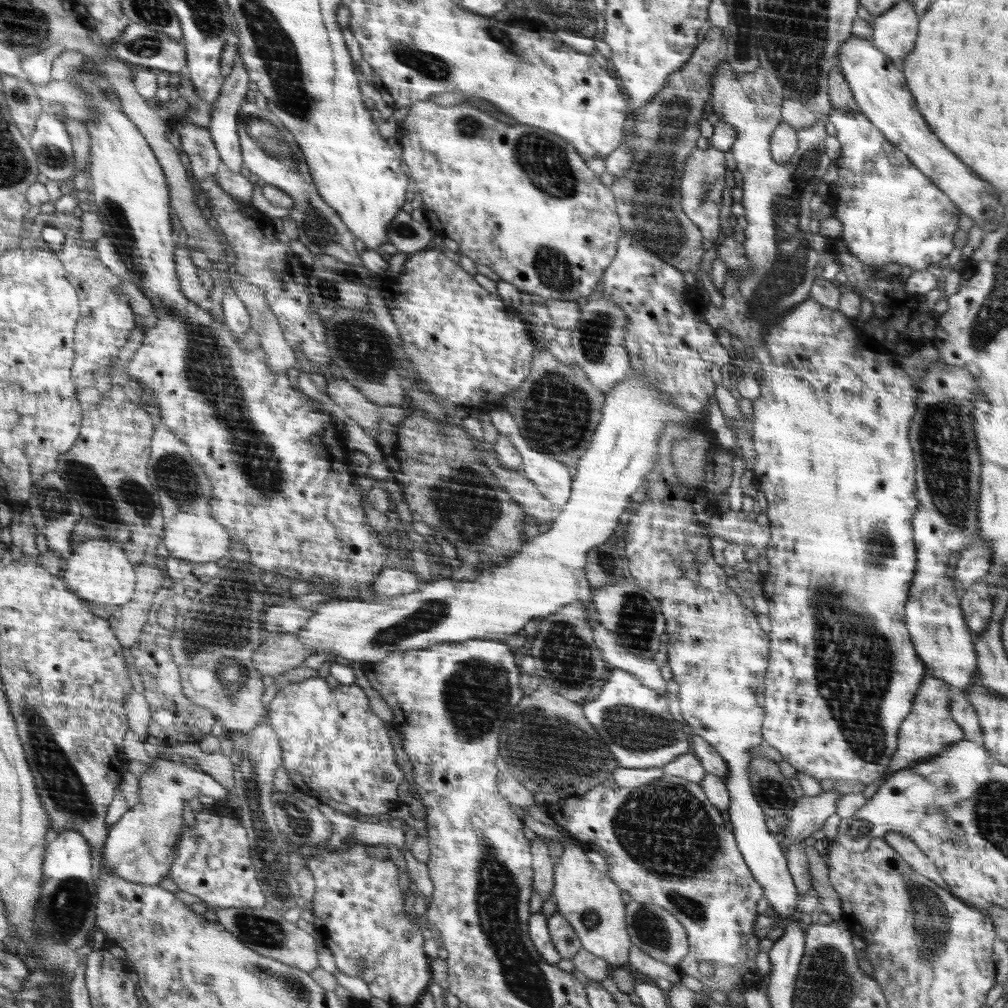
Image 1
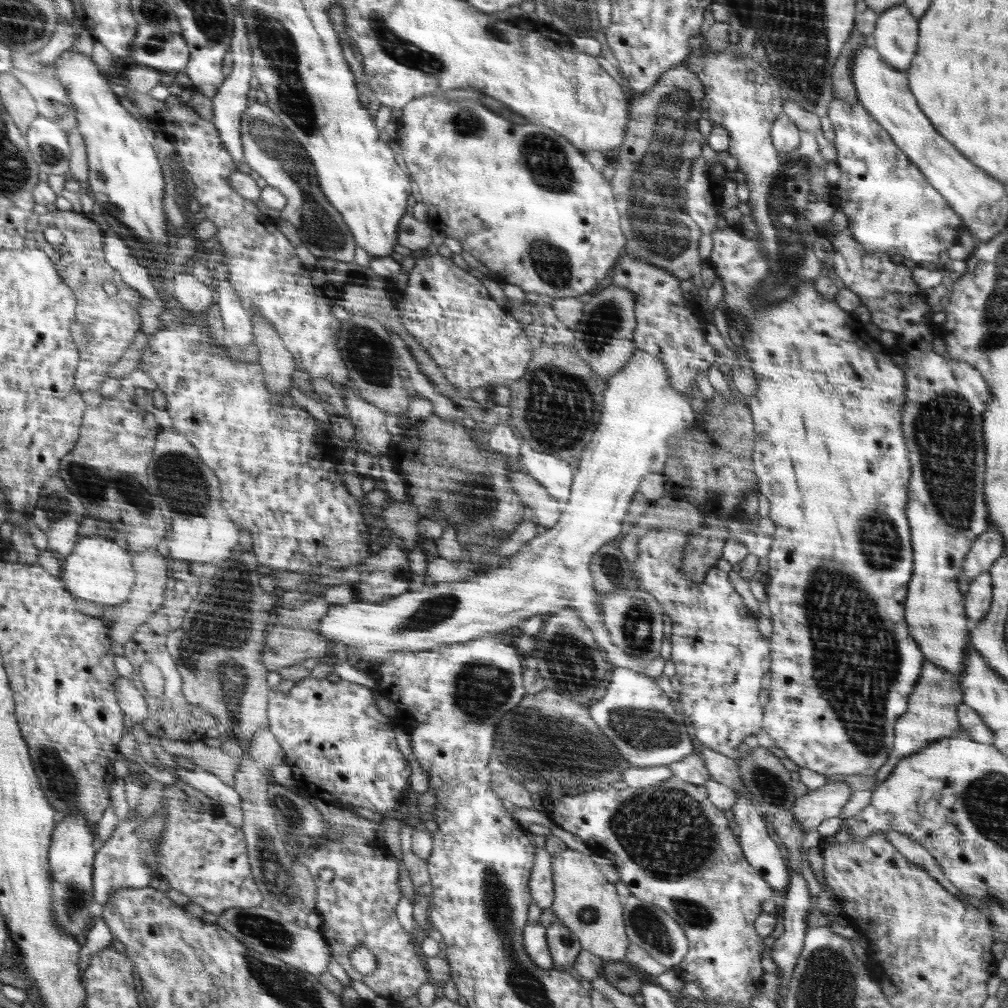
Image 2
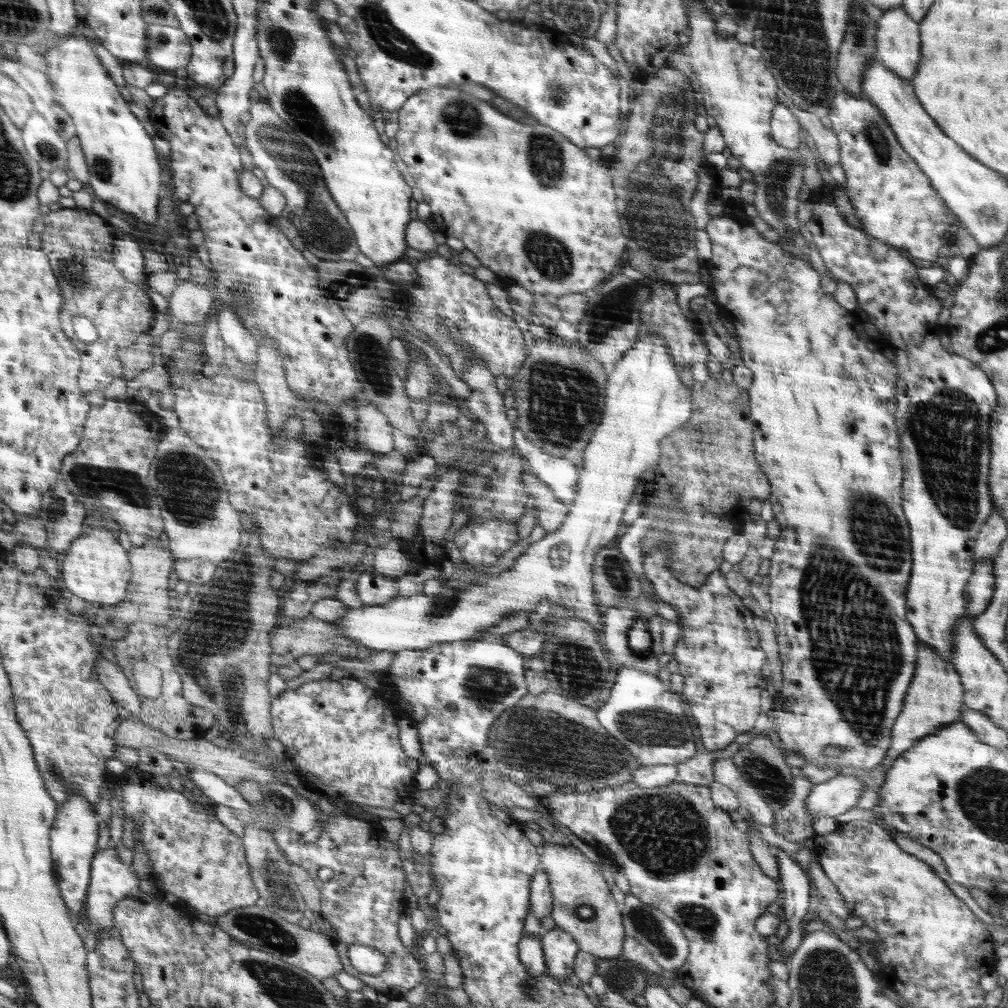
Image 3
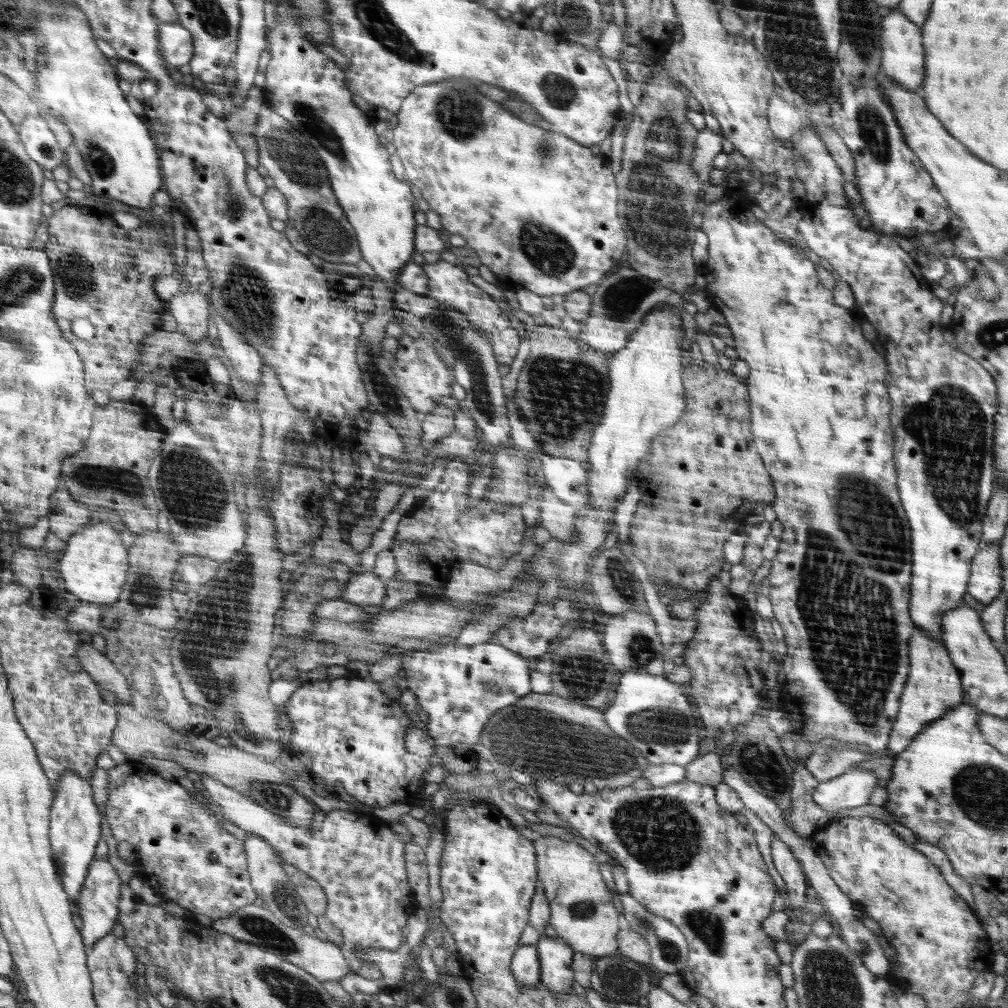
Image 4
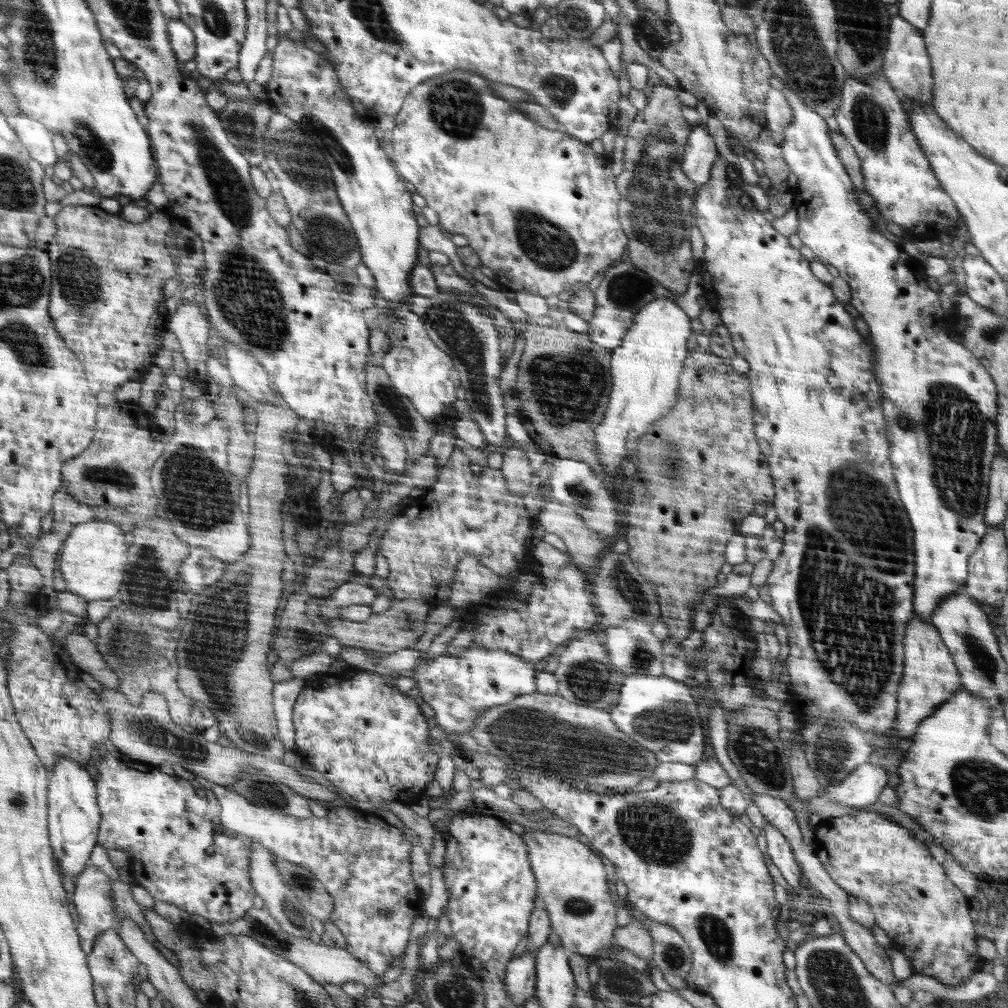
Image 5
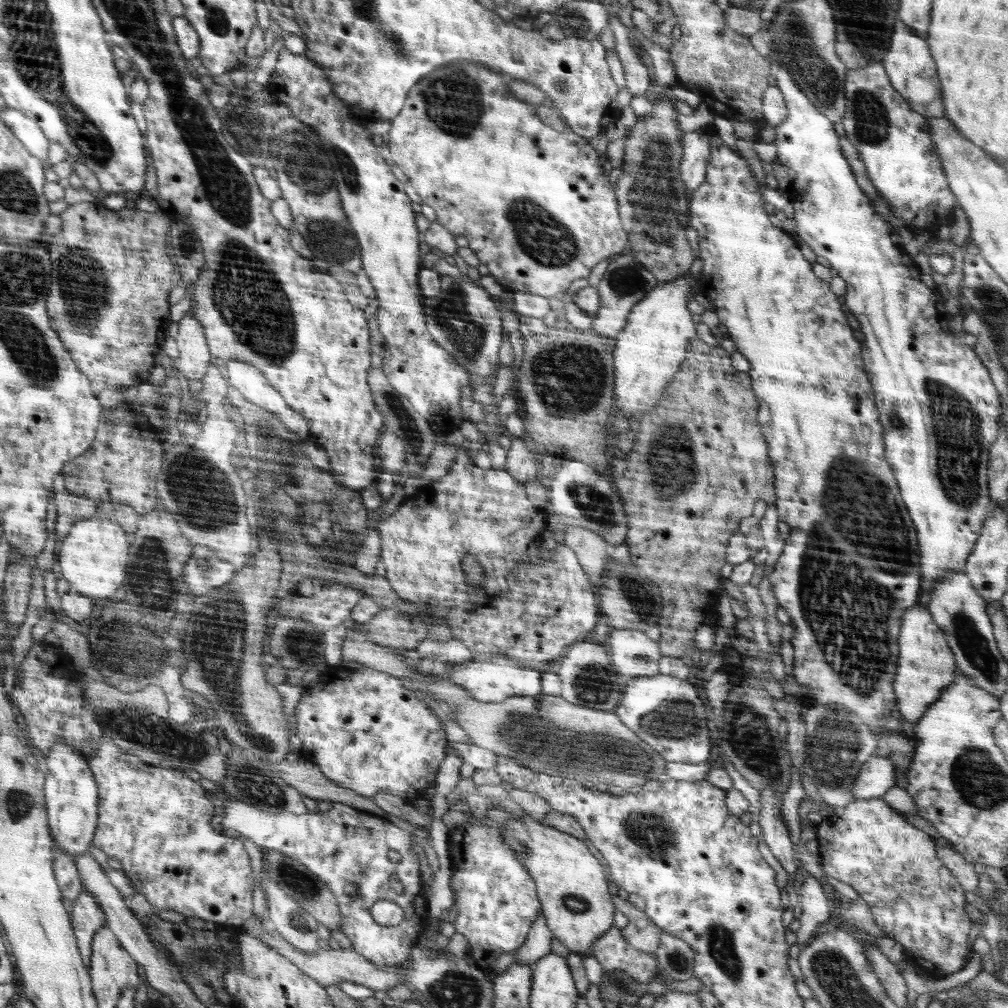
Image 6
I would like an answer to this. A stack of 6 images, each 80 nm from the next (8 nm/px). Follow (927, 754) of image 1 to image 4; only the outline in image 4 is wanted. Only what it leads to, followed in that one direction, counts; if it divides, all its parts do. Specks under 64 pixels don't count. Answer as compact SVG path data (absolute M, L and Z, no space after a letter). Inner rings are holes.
M914 628L910 638L910 676L904 686L898 716L884 753L890 756L902 753L912 739L924 731L924 727L942 719L944 714L958 706L963 699L965 696L959 670L952 663L943 641L930 638L922 629Z

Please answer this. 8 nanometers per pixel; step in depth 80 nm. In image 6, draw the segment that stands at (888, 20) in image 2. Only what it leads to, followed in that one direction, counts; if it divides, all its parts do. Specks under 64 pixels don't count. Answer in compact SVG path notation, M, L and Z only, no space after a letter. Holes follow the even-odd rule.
M898 20L891 36L889 49L881 63L884 65L894 90L906 99L907 104L914 111L925 118L943 117L940 79L926 38L917 35L909 26Z

